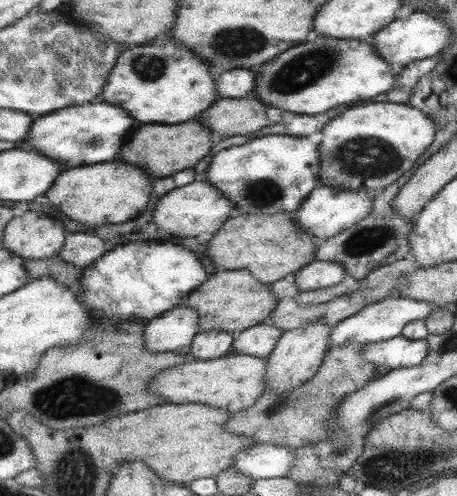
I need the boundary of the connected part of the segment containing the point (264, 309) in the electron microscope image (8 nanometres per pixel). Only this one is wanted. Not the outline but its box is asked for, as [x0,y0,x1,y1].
[182,269,277,333]

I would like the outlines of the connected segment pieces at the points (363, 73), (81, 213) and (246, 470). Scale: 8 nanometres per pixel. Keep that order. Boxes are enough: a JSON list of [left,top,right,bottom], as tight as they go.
[[251,36,396,114],[45,160,153,226],[230,443,296,480]]

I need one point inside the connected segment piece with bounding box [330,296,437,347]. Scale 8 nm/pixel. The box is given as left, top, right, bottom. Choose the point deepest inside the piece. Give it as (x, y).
(382, 320)

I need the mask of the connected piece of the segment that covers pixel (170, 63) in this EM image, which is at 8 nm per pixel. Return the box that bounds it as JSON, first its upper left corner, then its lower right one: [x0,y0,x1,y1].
[99,35,219,125]

